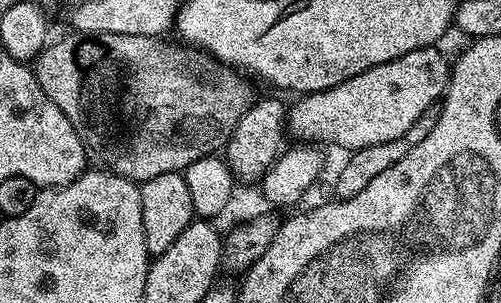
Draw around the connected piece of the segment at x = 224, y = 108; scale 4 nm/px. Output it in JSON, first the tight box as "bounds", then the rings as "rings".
{"bounds":[31,32,255,184],"rings":[[[69,32],[66,38],[61,38],[58,42],[50,41],[45,49],[37,55],[31,66],[33,74],[37,77],[39,88],[43,88],[47,100],[51,100],[51,104],[55,104],[55,108],[59,108],[59,112],[63,112],[63,116],[67,116],[67,120],[71,120],[85,149],[88,165],[98,170],[105,170],[115,176],[130,178],[131,181],[138,184],[147,180],[155,180],[155,176],[163,176],[167,172],[184,172],[191,164],[195,164],[195,160],[216,155],[228,142],[235,124],[239,124],[241,117],[249,111],[255,101],[255,93],[253,94],[252,88],[244,82],[246,79],[236,69],[230,68],[188,45],[176,44],[177,46],[169,46],[164,50],[159,43],[157,38],[148,38],[138,34],[127,36],[126,34]]]}

